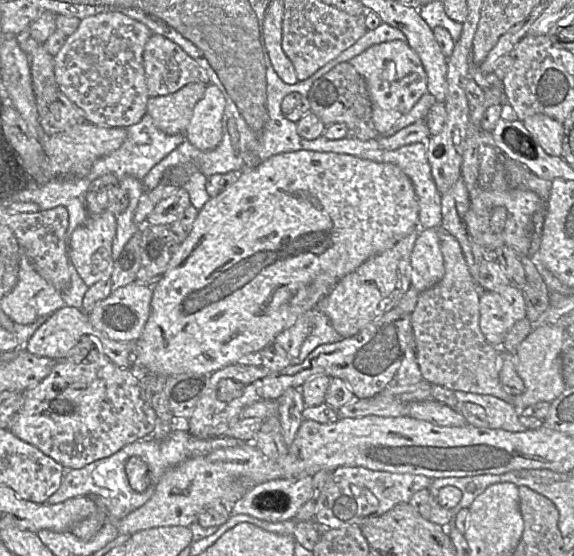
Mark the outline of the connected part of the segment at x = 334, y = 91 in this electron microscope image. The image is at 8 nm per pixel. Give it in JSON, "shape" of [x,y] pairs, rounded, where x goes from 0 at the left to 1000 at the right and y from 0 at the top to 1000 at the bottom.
{"shape":[[[598,112],[552,142],[538,162],[535,176],[545,201],[568,227],[599,221],[606,246],[631,254],[657,250],[662,241],[648,210],[648,185],[634,140],[610,115]]]}

